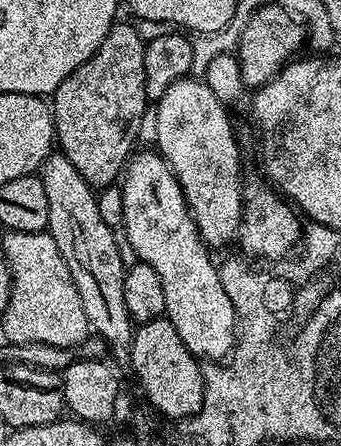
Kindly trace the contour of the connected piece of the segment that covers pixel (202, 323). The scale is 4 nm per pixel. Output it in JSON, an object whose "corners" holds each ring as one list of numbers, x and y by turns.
{"corners":[[152,149,134,153,130,157,120,179,121,186,121,218,125,235,131,240,131,247,138,259,155,268,159,281,163,283,165,293,164,317,175,324,175,332,179,332,179,340,187,344,187,348,198,360,225,360,233,353,237,341,237,313,231,304,231,296,223,292,223,280,219,266,213,263,210,247,201,239,199,228,189,215,189,206,181,191,179,180,167,164,167,160,159,152]]}

